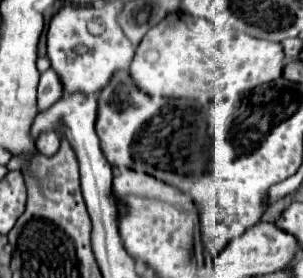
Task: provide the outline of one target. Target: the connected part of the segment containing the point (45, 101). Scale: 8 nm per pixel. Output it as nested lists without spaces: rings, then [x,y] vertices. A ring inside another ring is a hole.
[[[49,68],[47,72],[41,74],[41,82],[39,82],[39,112],[47,110],[49,106],[53,106],[61,94],[63,94],[63,84],[59,82],[59,76],[55,76],[57,72],[53,68]]]

